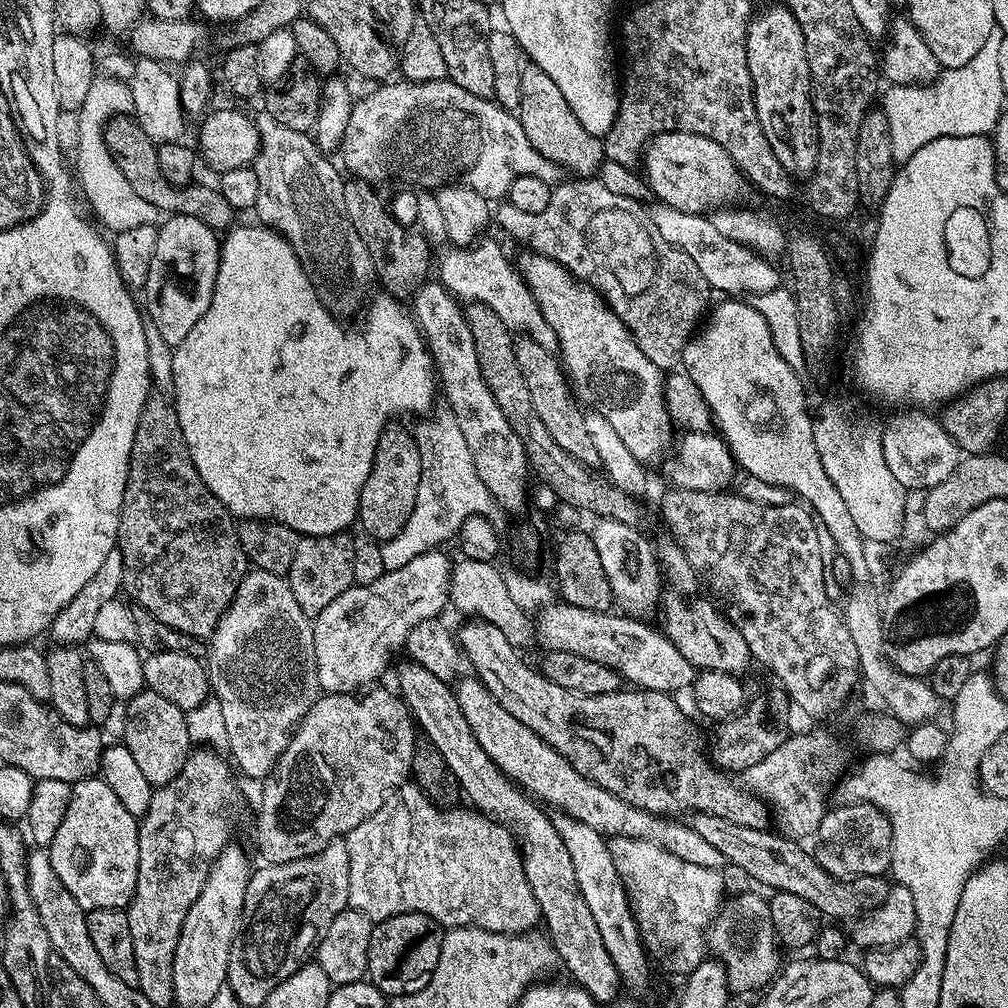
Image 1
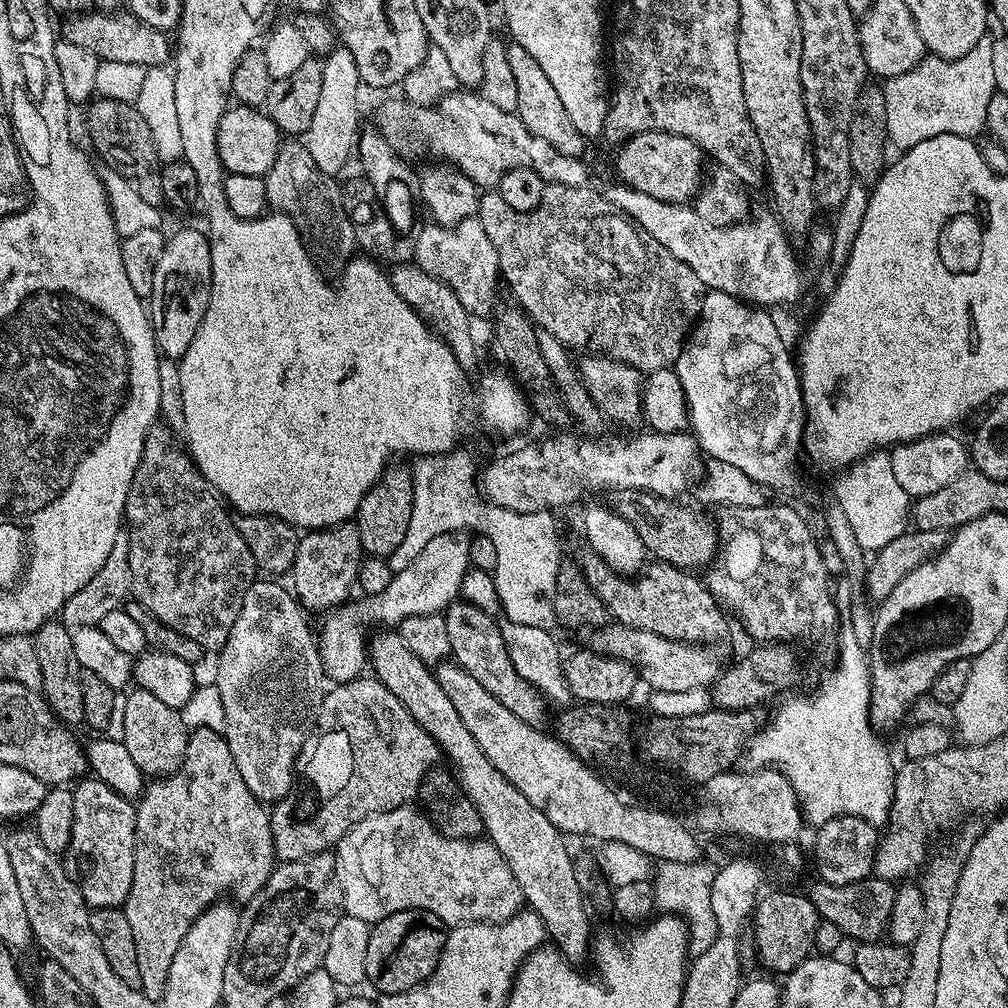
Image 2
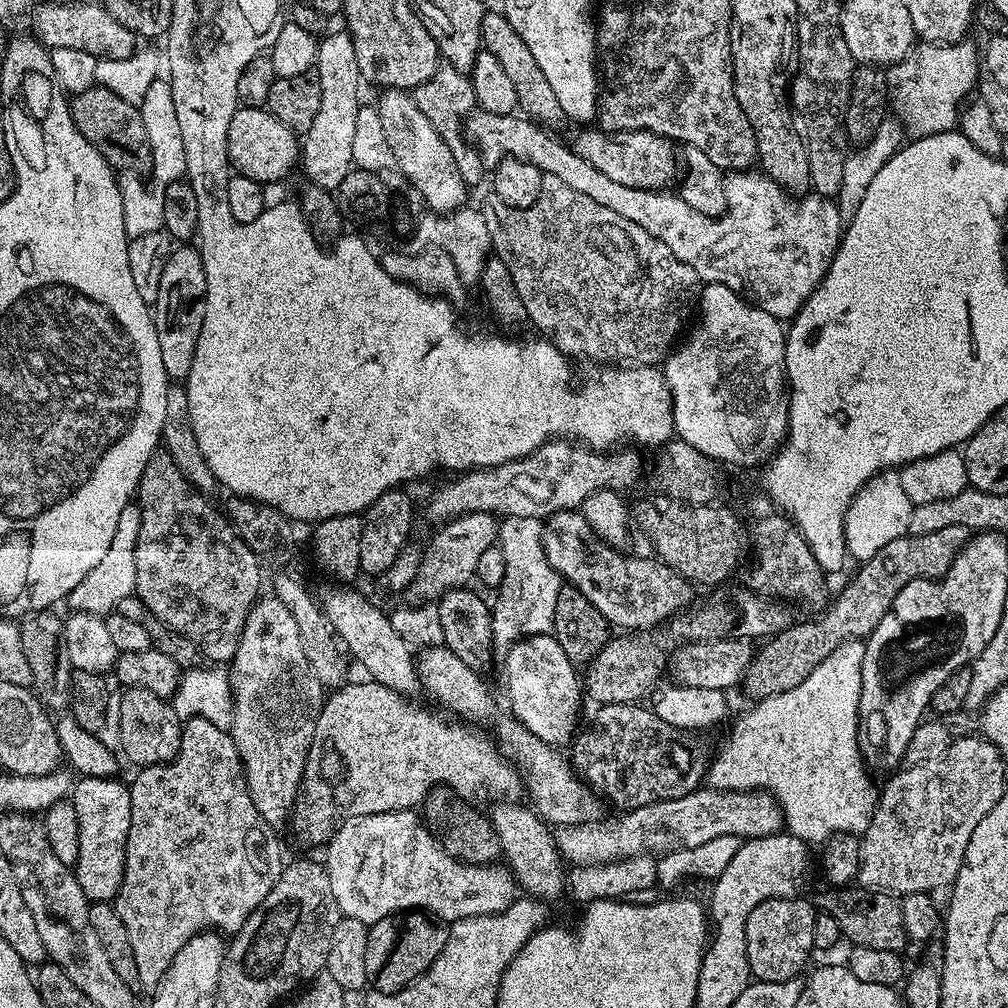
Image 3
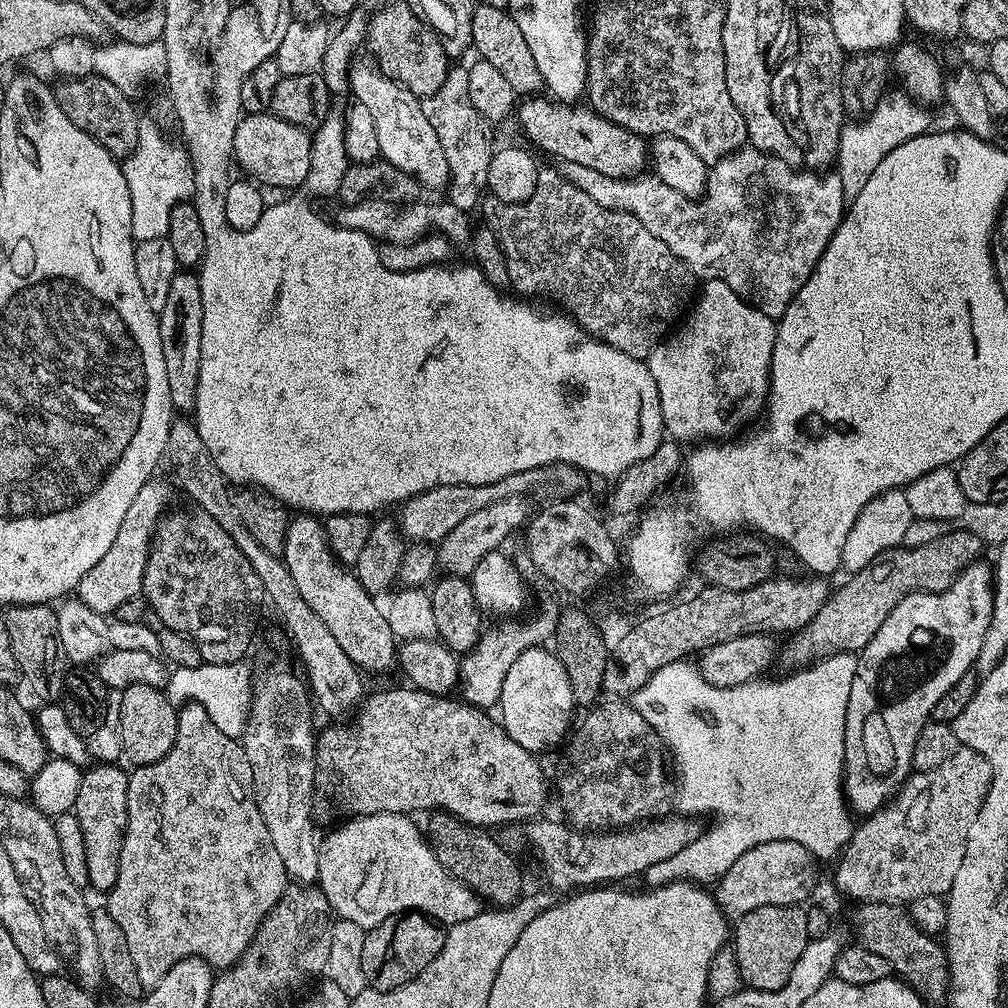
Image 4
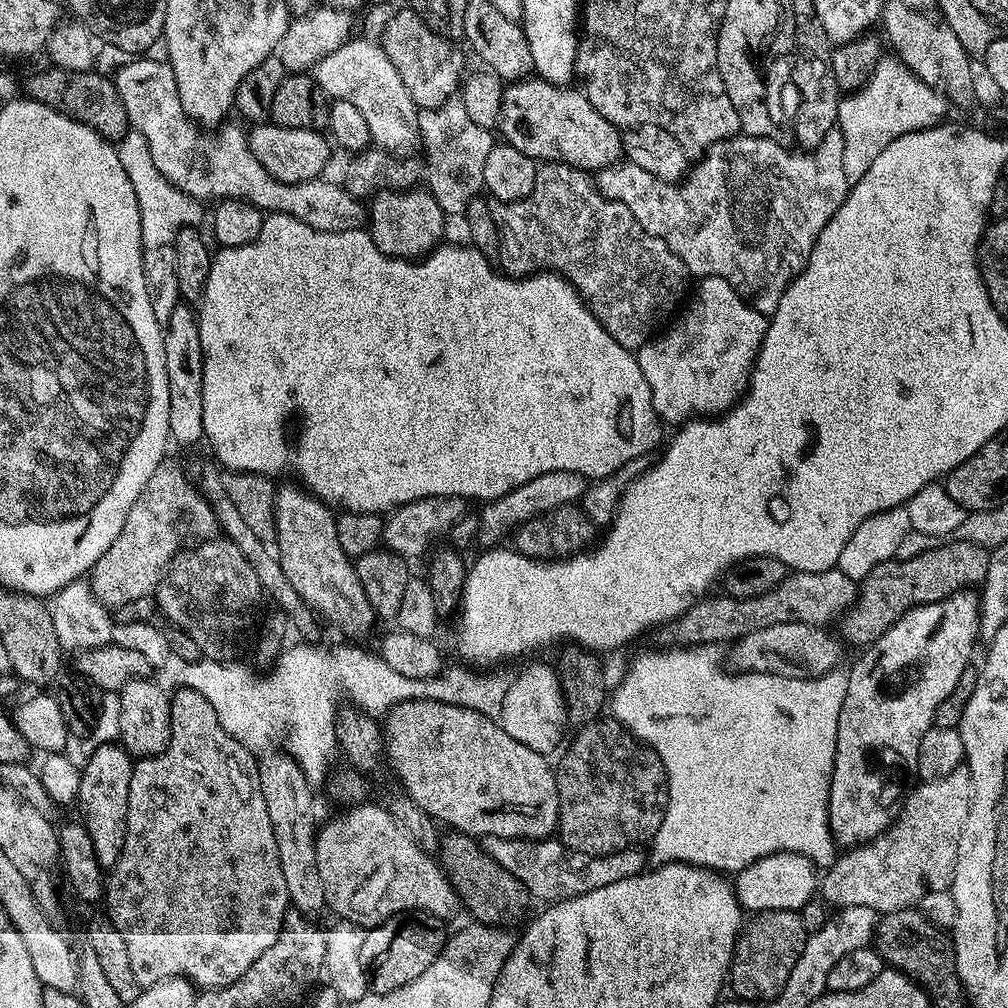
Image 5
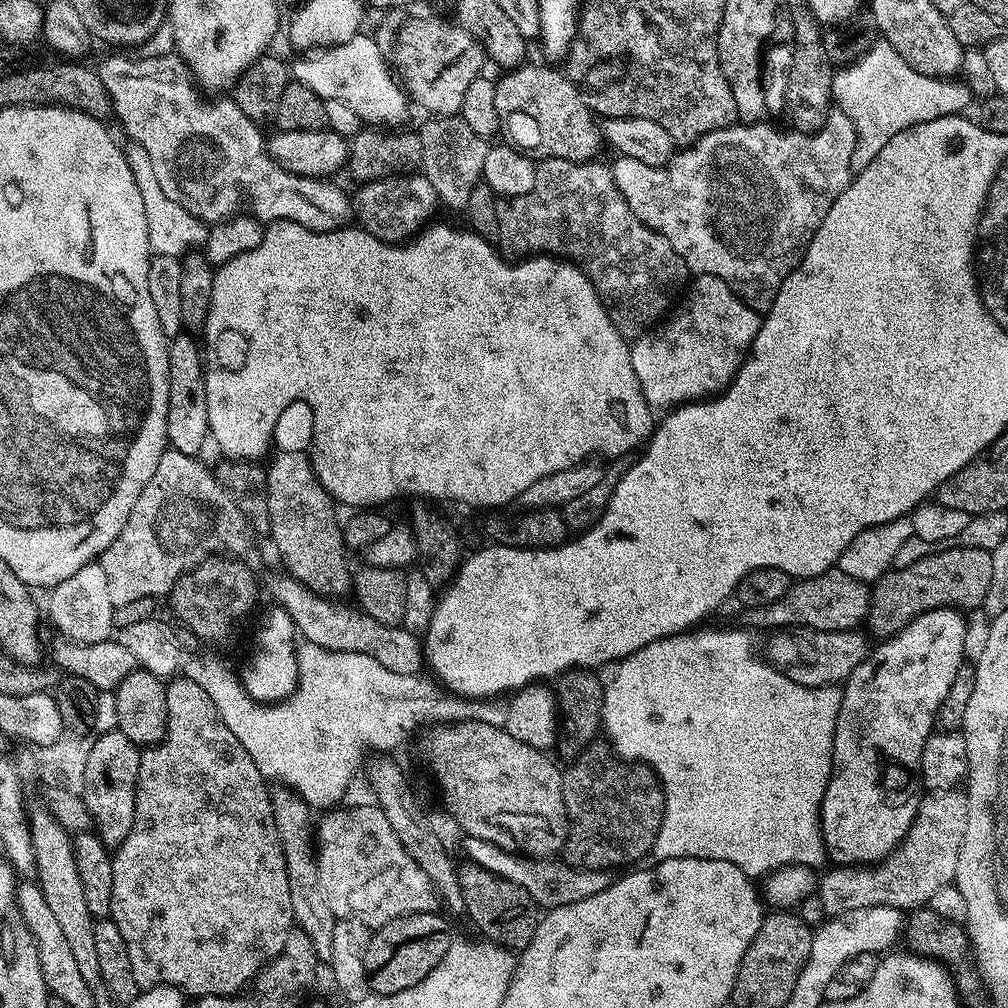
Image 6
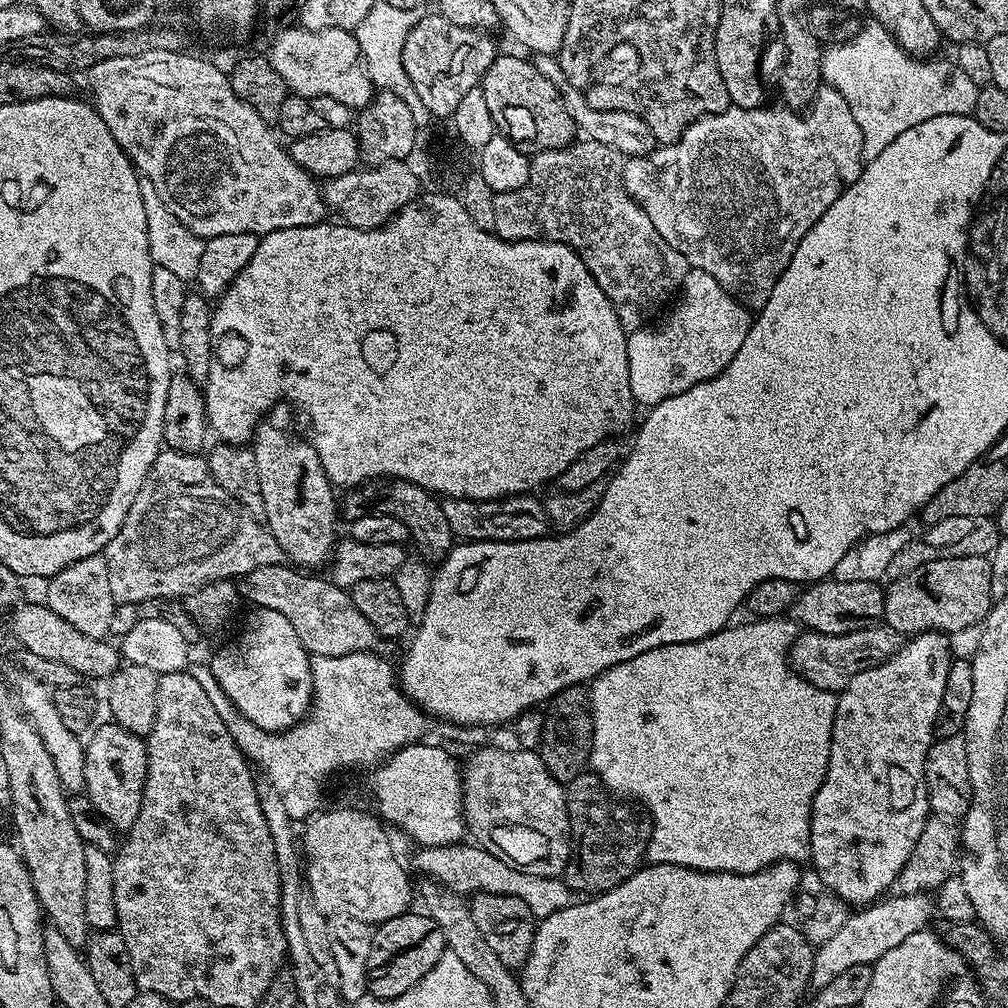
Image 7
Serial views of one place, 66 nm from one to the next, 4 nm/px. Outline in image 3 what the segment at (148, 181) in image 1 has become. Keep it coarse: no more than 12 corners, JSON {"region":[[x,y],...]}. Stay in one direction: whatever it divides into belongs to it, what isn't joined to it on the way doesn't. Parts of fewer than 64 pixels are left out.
{"region":[[93,86],[75,93],[74,126],[113,170],[152,167],[139,107]]}

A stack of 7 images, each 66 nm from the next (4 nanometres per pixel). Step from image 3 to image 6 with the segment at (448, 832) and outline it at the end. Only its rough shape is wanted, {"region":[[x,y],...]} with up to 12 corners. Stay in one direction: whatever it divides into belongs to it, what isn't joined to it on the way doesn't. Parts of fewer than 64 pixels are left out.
{"region":[[468,862],[466,916],[509,950],[534,938],[538,905],[522,886]]}

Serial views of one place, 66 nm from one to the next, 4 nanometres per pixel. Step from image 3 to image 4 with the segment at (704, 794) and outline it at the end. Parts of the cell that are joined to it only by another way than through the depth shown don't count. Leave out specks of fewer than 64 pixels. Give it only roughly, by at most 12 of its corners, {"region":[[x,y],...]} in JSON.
{"region":[[684,814],[577,830],[537,818],[524,838],[549,889],[608,886],[700,836]]}

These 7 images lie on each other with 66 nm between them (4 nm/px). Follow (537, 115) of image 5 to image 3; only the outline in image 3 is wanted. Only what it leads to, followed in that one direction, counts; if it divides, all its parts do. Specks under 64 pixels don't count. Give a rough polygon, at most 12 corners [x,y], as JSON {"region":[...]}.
{"region":[[584,126],[570,147],[598,174],[655,192],[678,176],[673,141]]}

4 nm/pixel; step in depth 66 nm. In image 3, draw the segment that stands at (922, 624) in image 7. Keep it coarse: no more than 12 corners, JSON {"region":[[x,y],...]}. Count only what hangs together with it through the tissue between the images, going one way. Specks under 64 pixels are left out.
{"region":[[973,529],[894,538],[821,616],[755,649],[749,701],[794,690],[867,638],[898,590],[939,580]]}

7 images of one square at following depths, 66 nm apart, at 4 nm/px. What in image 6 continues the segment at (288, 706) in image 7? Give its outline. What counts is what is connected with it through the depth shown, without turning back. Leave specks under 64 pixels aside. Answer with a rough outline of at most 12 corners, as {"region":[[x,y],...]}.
{"region":[[268,606],[240,685],[261,704],[287,700],[300,681],[298,633]]}

